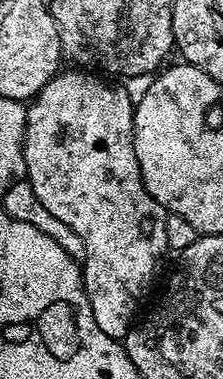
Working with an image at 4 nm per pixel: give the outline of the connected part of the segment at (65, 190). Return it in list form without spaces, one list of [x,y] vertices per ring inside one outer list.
[[[59,71],[29,101],[24,142],[25,179],[29,180],[32,190],[36,190],[40,203],[55,218],[60,218],[64,226],[72,226],[84,242],[86,259],[81,265],[82,281],[86,284],[96,326],[100,326],[104,334],[125,338],[132,327],[130,312],[138,308],[138,288],[153,278],[154,264],[160,263],[162,255],[168,252],[162,233],[164,210],[140,183],[134,149],[135,101],[122,96],[118,88],[106,88],[105,79],[90,80],[89,71],[70,71],[74,72]]]

